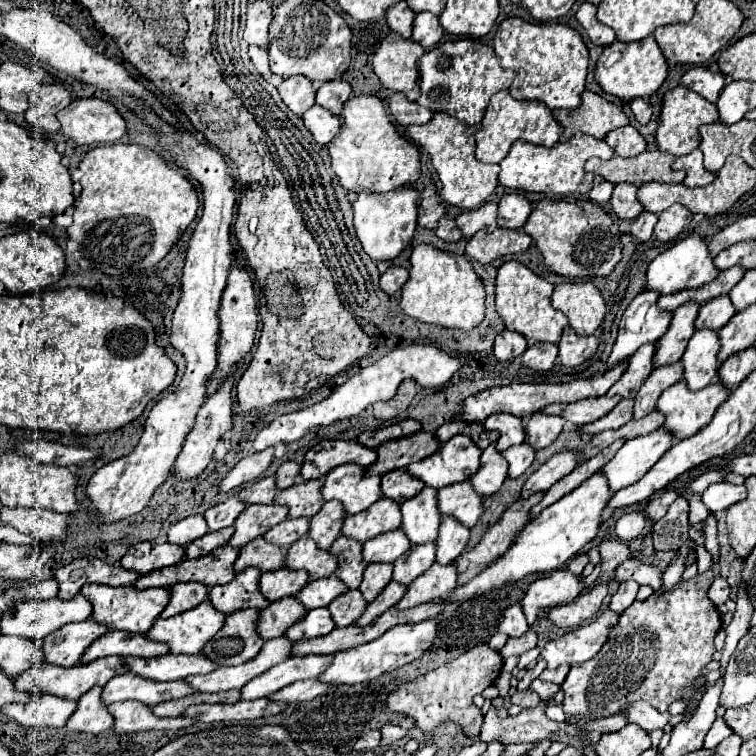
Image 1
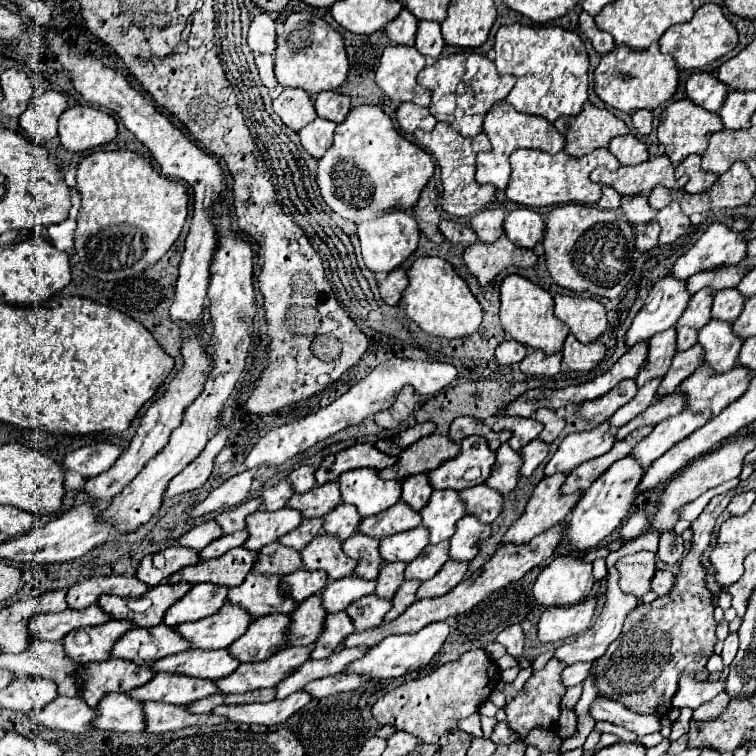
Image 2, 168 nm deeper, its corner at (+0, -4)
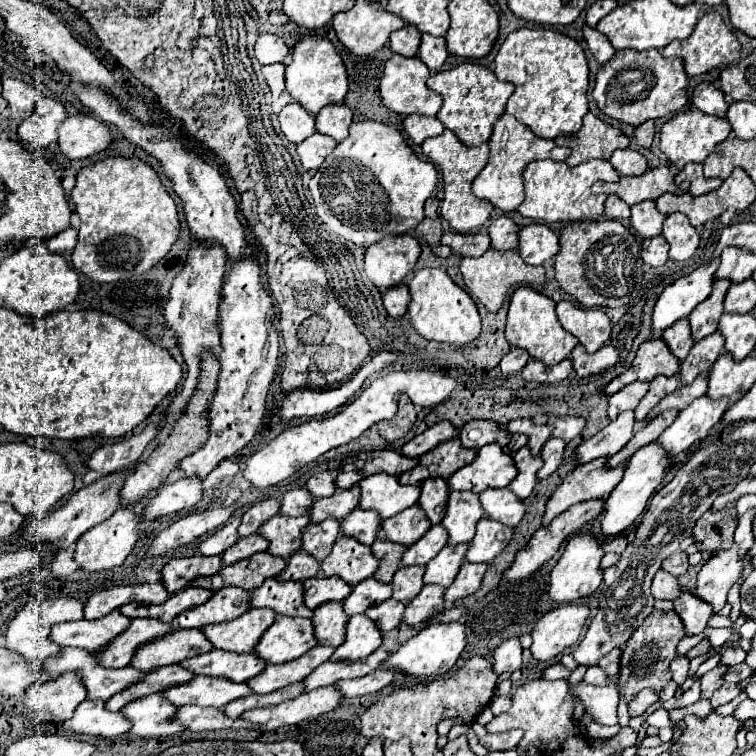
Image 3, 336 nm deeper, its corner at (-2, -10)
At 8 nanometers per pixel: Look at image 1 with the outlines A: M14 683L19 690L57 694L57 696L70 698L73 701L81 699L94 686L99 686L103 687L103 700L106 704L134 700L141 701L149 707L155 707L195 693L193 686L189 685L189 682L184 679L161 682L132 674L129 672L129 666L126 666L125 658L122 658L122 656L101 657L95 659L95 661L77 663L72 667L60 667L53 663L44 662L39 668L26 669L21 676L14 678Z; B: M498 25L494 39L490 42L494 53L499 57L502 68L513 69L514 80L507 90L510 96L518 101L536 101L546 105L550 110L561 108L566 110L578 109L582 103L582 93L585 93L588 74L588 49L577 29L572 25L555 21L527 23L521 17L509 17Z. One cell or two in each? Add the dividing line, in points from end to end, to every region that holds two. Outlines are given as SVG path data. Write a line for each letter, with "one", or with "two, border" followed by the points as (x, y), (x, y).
A: two, border (129, 672), (114, 676), (103, 688)
B: one

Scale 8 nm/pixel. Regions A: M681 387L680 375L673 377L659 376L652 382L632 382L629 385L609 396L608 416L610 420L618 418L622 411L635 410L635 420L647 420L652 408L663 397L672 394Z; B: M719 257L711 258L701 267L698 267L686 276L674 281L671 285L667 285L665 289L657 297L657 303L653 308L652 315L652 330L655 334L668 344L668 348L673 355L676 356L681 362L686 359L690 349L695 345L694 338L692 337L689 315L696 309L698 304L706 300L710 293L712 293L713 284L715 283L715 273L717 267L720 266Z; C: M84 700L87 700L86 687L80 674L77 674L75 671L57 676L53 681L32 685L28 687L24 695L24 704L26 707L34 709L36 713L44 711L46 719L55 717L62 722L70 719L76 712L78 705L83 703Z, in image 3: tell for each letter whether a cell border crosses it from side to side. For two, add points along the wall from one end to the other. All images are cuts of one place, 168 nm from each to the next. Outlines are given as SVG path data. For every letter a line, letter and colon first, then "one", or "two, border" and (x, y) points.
A: two, border (650, 382), (648, 390), (635, 407), (635, 410)
B: two, border (688, 318), (680, 318), (659, 334)
C: one

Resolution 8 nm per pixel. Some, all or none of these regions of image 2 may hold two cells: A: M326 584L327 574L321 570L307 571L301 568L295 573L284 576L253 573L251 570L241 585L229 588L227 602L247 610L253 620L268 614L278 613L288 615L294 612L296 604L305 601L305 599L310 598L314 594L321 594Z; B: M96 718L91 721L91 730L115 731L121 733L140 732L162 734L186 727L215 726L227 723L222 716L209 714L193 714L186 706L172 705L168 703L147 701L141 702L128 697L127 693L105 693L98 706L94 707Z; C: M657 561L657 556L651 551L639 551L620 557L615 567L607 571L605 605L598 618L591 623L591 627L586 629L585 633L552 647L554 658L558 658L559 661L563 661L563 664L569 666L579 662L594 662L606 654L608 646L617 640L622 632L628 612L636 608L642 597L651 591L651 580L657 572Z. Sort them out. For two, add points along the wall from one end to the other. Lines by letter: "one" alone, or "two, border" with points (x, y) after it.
A: two, border (282, 576), (278, 586), (279, 590), (296, 603)
B: two, border (143, 702), (144, 716), (143, 730)
C: two, border (615, 567), (618, 575), (618, 586), (624, 592), (631, 593), (639, 602)

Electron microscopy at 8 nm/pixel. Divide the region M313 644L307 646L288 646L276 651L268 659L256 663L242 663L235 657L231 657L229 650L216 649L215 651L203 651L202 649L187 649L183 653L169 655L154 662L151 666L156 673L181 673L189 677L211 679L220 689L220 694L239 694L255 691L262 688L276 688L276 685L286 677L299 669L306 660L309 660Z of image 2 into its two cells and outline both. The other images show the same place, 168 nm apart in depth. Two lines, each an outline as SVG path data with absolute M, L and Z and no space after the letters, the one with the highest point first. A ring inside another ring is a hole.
M313 644L288 646L276 651L268 659L256 663L242 663L230 676L213 680L220 694L239 694L276 685L309 660Z
M191 648L183 653L158 659L151 668L154 674L181 673L189 677L218 680L230 676L239 666L240 661L231 657L227 648L215 651Z

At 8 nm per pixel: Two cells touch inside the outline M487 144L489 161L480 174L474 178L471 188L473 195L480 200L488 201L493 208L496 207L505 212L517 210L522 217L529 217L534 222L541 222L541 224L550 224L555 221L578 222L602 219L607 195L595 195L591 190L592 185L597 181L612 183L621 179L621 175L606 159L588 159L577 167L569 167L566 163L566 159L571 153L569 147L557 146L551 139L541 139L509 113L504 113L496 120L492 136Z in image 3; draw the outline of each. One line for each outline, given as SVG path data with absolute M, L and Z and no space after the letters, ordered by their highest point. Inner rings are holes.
M504 113L494 124L494 130L490 140L487 141L489 147L489 161L474 178L472 183L473 195L483 201L488 201L493 208L501 211L511 212L518 210L519 205L525 199L525 187L523 171L532 161L552 160L566 162L571 150L569 147L557 146L551 139L541 139L516 117Z
M588 159L577 167L569 167L566 162L552 160L532 161L523 171L525 199L519 205L517 212L522 217L529 217L541 224L602 219L607 195L595 195L591 190L592 185L597 181L612 183L620 179L621 175L606 159Z

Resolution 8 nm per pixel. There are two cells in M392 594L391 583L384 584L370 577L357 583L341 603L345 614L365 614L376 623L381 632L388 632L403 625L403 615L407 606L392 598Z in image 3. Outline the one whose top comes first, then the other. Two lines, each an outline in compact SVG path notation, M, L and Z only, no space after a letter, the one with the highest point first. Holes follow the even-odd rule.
M370 577L357 583L346 599L341 603L344 606L345 614L354 616L365 614L366 610L375 605L380 605L392 598L393 587L391 583L381 583L377 579Z
M390 598L380 605L375 605L366 610L365 615L379 627L381 632L392 631L403 625L403 615L407 604L399 603Z

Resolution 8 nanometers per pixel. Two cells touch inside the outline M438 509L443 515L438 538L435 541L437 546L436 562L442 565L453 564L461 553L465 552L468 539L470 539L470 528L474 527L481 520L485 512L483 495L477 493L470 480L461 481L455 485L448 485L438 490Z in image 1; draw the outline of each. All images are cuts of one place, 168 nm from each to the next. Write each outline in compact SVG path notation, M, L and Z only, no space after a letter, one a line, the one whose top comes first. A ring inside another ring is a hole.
M470 480L438 490L440 514L452 516L465 527L472 528L485 512L483 495L477 493Z
M443 515L438 538L435 541L436 562L442 565L453 564L461 553L465 552L468 539L470 528L460 524L460 521L452 516Z

